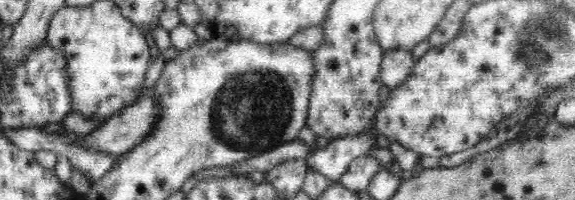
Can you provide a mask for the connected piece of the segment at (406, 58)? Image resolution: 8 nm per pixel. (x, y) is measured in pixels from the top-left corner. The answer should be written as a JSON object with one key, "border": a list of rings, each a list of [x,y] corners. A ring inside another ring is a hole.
{"border":[[[396,48],[384,53],[380,66],[382,84],[393,92],[396,86],[411,74],[414,64],[412,50]]]}

